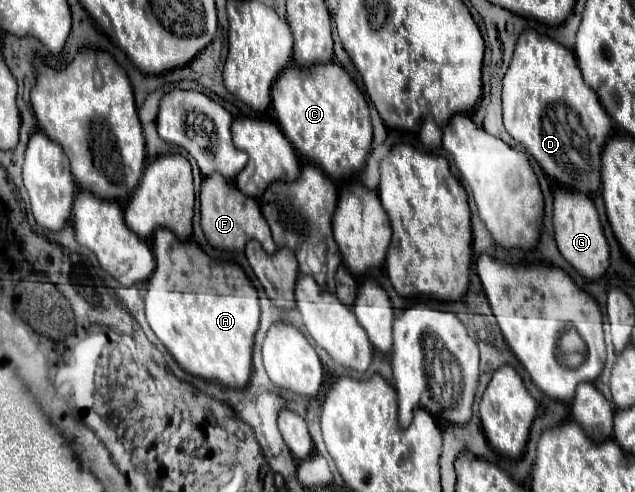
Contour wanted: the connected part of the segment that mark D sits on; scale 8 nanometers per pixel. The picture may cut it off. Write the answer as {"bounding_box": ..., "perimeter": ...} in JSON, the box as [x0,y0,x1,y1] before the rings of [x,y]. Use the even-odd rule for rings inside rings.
{"bounding_box":[502,30,612,194],"perimeter":[[[524,30],[504,74],[502,100],[506,132],[550,178],[582,194],[594,194],[600,188],[600,152],[612,132],[612,118],[582,80],[574,52],[534,30]]]}

